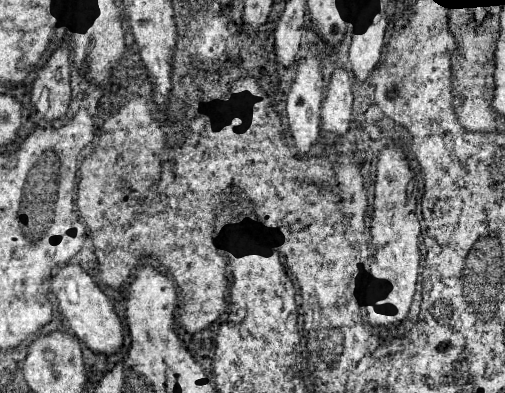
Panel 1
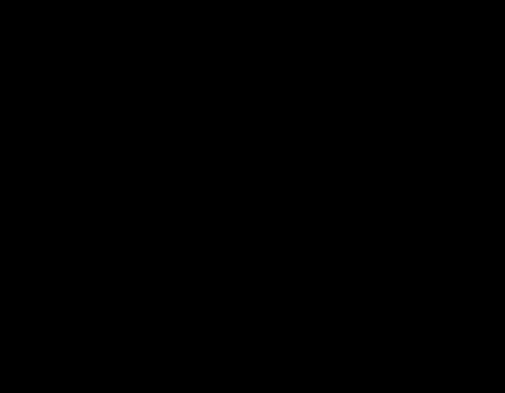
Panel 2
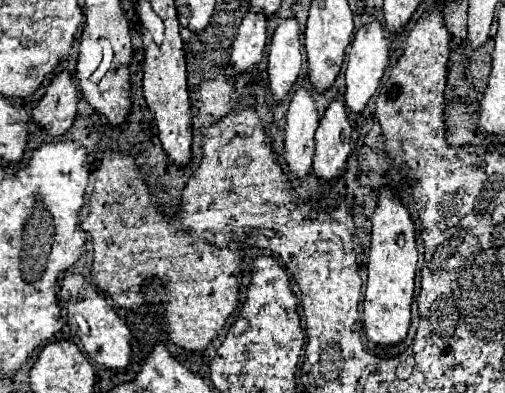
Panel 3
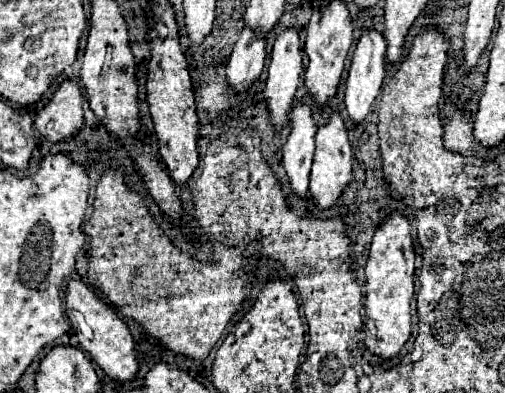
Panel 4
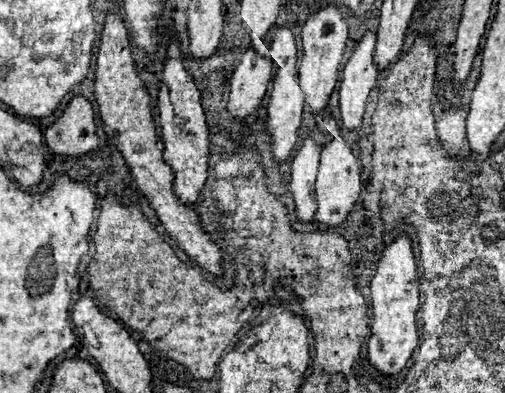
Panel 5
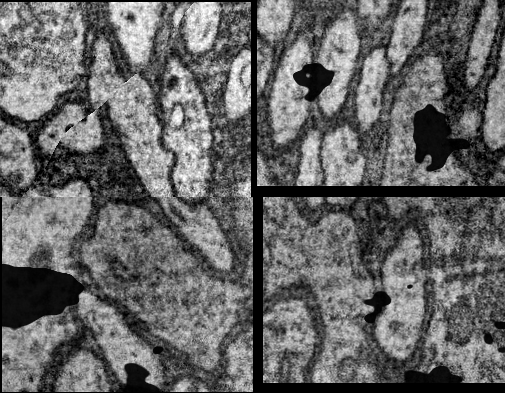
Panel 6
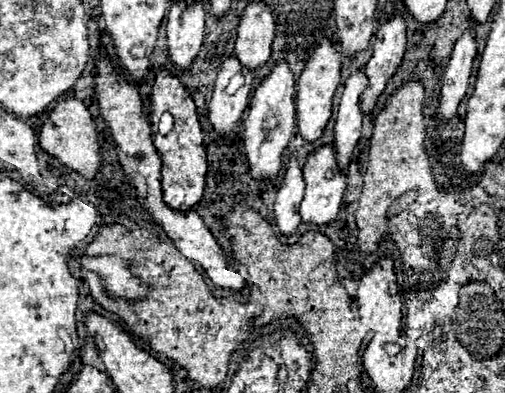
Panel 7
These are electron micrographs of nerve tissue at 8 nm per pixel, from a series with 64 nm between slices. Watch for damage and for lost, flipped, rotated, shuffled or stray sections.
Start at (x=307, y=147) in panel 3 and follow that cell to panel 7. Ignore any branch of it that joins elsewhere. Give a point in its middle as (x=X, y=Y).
(x=290, y=197)

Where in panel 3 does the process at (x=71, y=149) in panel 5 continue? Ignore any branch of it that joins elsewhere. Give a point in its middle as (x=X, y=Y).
(x=55, y=113)

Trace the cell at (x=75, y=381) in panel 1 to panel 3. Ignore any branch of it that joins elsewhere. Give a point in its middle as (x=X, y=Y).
(x=63, y=380)

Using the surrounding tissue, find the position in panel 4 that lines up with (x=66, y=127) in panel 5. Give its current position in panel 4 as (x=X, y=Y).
(x=60, y=118)

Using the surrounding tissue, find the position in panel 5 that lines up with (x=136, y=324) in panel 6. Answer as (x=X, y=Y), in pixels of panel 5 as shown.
(x=135, y=340)

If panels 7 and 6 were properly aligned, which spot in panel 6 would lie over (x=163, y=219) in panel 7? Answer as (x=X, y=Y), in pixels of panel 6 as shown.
(x=179, y=216)

